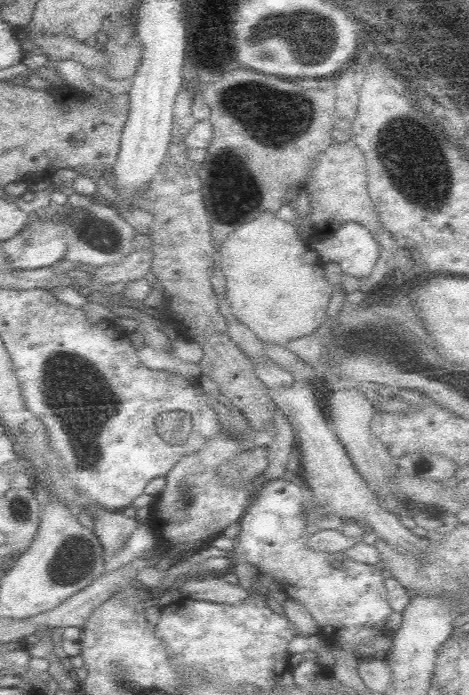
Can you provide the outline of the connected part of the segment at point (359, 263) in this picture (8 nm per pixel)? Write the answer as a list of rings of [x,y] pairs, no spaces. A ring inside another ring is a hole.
[[[346,222],[328,238],[307,239],[308,244],[320,255],[323,263],[340,264],[341,272],[350,274],[355,281],[366,278],[374,268],[378,254],[388,256],[386,243],[376,238],[367,228]],[[380,250],[380,252],[378,252]]]

